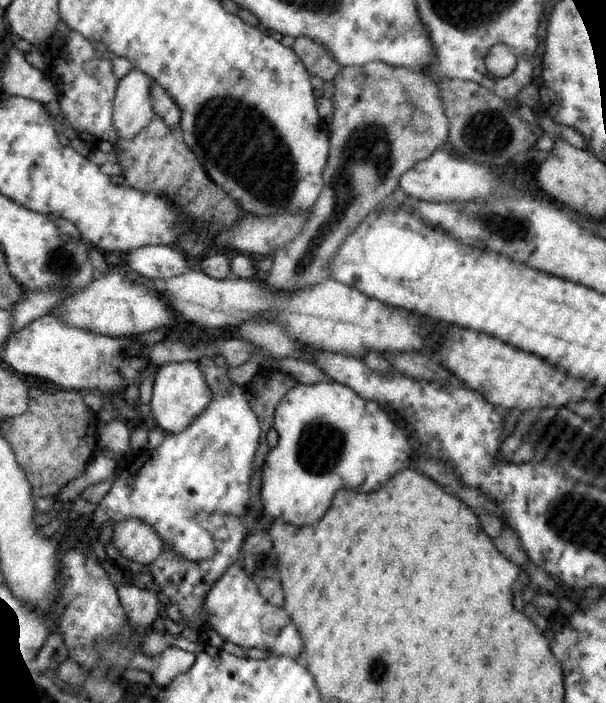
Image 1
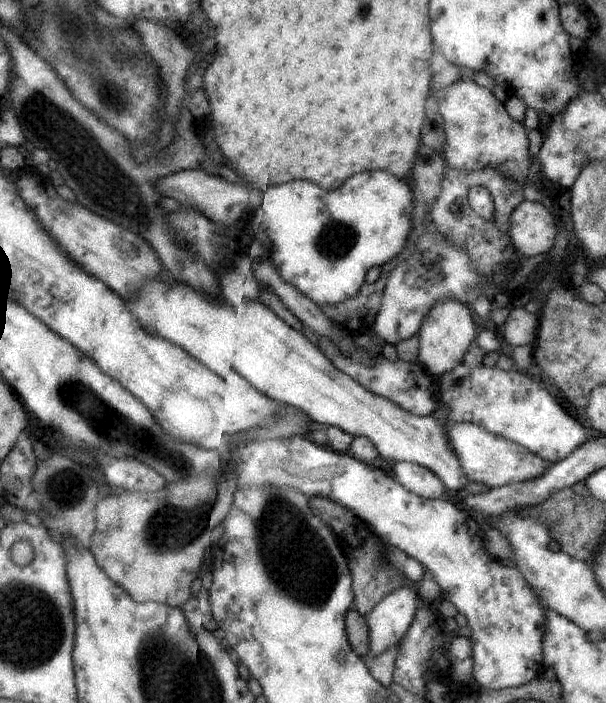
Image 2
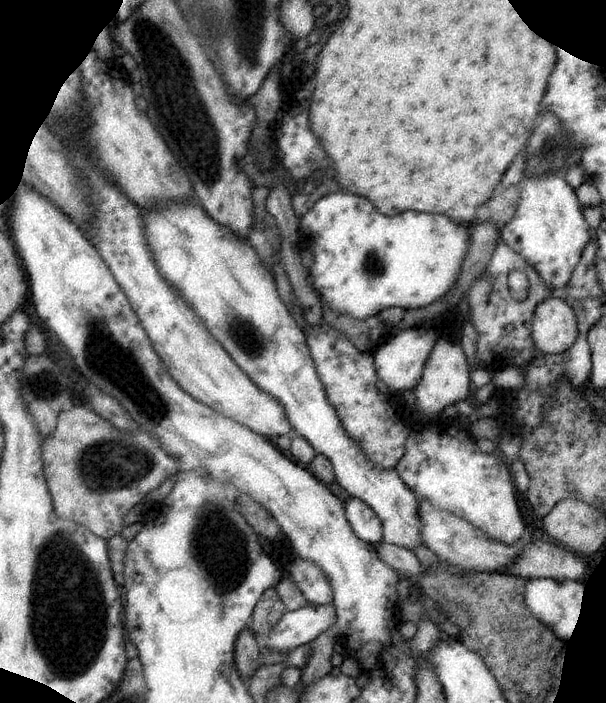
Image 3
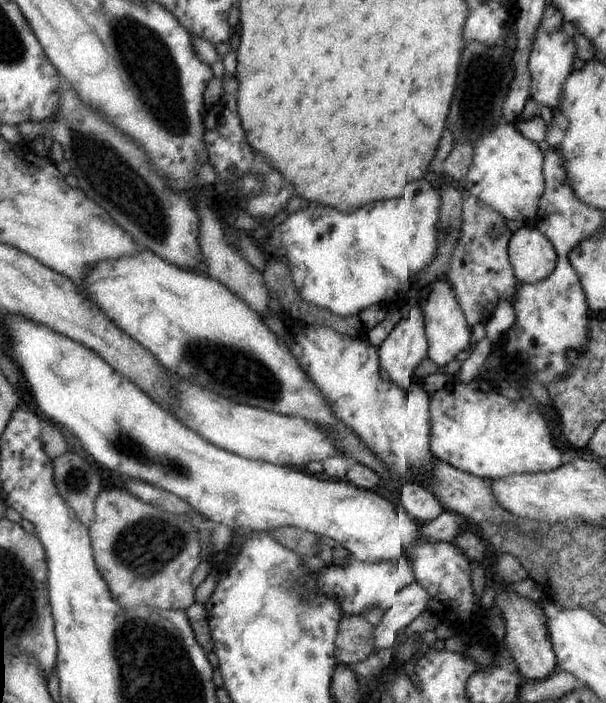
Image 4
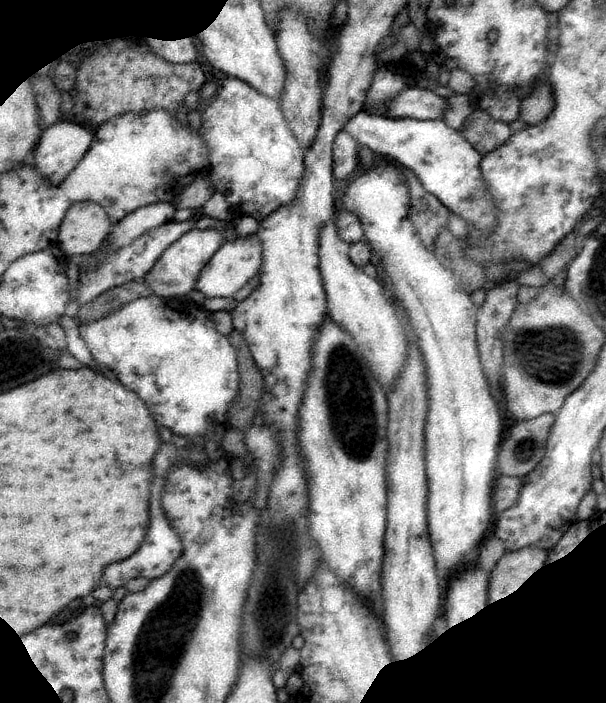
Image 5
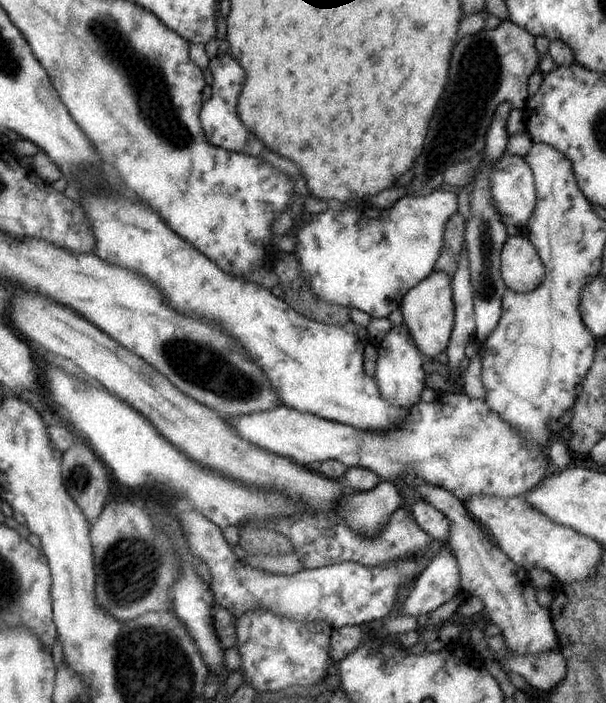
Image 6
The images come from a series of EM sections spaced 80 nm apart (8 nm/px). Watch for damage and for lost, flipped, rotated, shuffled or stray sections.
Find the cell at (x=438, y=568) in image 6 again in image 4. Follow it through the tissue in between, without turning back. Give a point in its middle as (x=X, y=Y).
(x=402, y=609)

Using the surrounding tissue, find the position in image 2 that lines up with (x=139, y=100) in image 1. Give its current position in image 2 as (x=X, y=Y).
(x=374, y=634)

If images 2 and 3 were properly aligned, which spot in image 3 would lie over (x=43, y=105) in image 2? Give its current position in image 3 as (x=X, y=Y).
(x=154, y=21)

